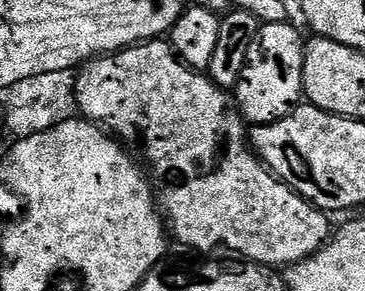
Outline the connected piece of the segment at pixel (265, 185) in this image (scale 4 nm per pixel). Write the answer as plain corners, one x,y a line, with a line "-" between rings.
158,38
156,40
150,40
143,44
135,44
132,48
122,48
120,52
115,52
112,54
106,54
103,56
96,57
82,65
80,65
79,71
76,73
77,75
77,87
76,87
76,98
77,98
77,107
78,109
84,110
83,116
86,120
92,120
94,124
108,130
122,145
130,146
129,144
138,144
139,147
145,148
145,160
144,163
148,165
150,164
153,167
153,172
158,176
159,179
165,180
165,185
162,188
159,188
159,204
163,209
164,219
167,221
168,227
171,229
171,236
178,240
181,244
186,244
189,248
226,248
229,252
238,252
241,255
241,258
244,258
246,261
252,262
254,264
260,264
262,266
277,266
273,264
281,264
280,266
288,266
290,264
297,264
301,260
305,260
309,256
315,255
320,248
326,244
331,239
331,228
329,232
329,220
330,217
326,215
326,213
322,212
321,209
317,208
314,204
312,204
309,200
303,199
300,194
297,193
295,189
291,186
287,186
283,183
273,173
270,168
266,164
261,163
260,156
257,155
256,151
247,143
247,124
243,119
240,111
235,107
234,101
231,99
230,93
226,91
226,89
220,88
214,80
209,79
208,75
204,71
190,68
188,64
182,62
180,58
178,58
173,50
173,45
166,42
164,39

